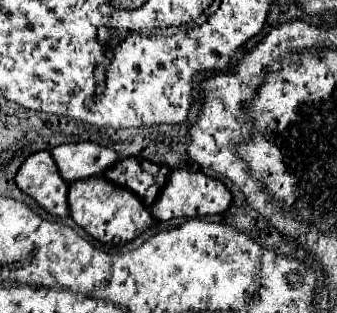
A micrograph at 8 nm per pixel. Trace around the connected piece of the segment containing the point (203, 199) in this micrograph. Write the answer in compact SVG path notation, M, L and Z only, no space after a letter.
M174 170L170 174L170 180L166 184L166 190L158 196L158 200L152 206L152 216L156 220L170 220L178 216L196 218L196 216L210 216L210 214L224 214L230 206L230 192L228 188L210 176L204 176L202 172L188 172L188 170Z

